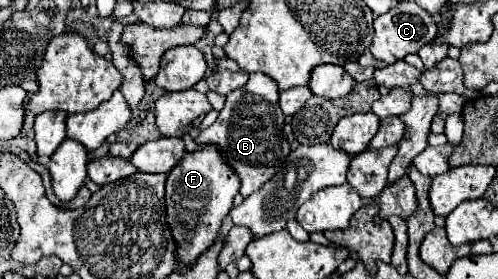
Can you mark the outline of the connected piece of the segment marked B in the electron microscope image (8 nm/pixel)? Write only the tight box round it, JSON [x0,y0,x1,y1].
[196,72,290,198]

